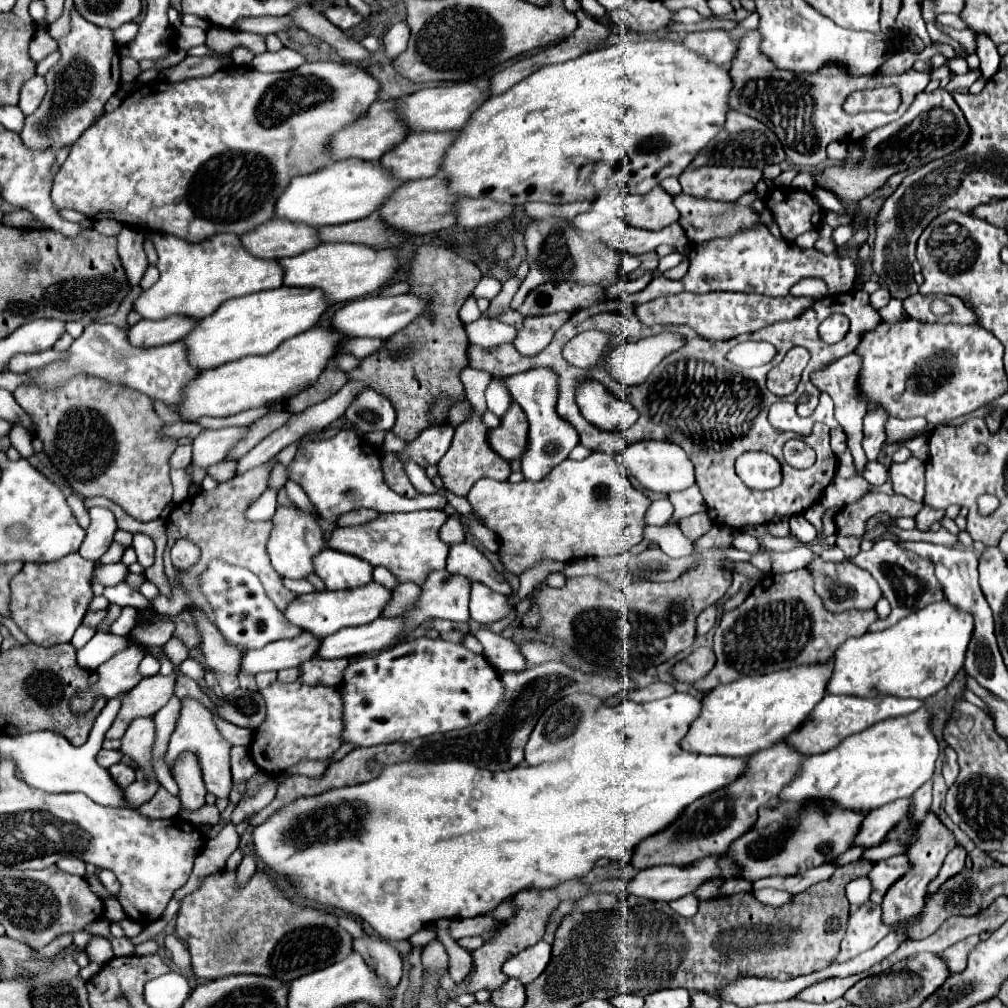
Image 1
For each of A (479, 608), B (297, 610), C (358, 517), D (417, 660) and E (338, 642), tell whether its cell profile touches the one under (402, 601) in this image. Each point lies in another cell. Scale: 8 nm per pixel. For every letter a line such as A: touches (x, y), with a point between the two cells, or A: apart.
A: apart
B: touches (388, 603)
C: apart
D: apart
E: touches (392, 616)

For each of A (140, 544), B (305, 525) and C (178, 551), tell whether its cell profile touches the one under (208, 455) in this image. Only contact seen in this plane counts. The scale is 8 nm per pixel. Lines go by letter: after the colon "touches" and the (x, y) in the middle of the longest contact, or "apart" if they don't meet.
A: apart
B: apart
C: apart

